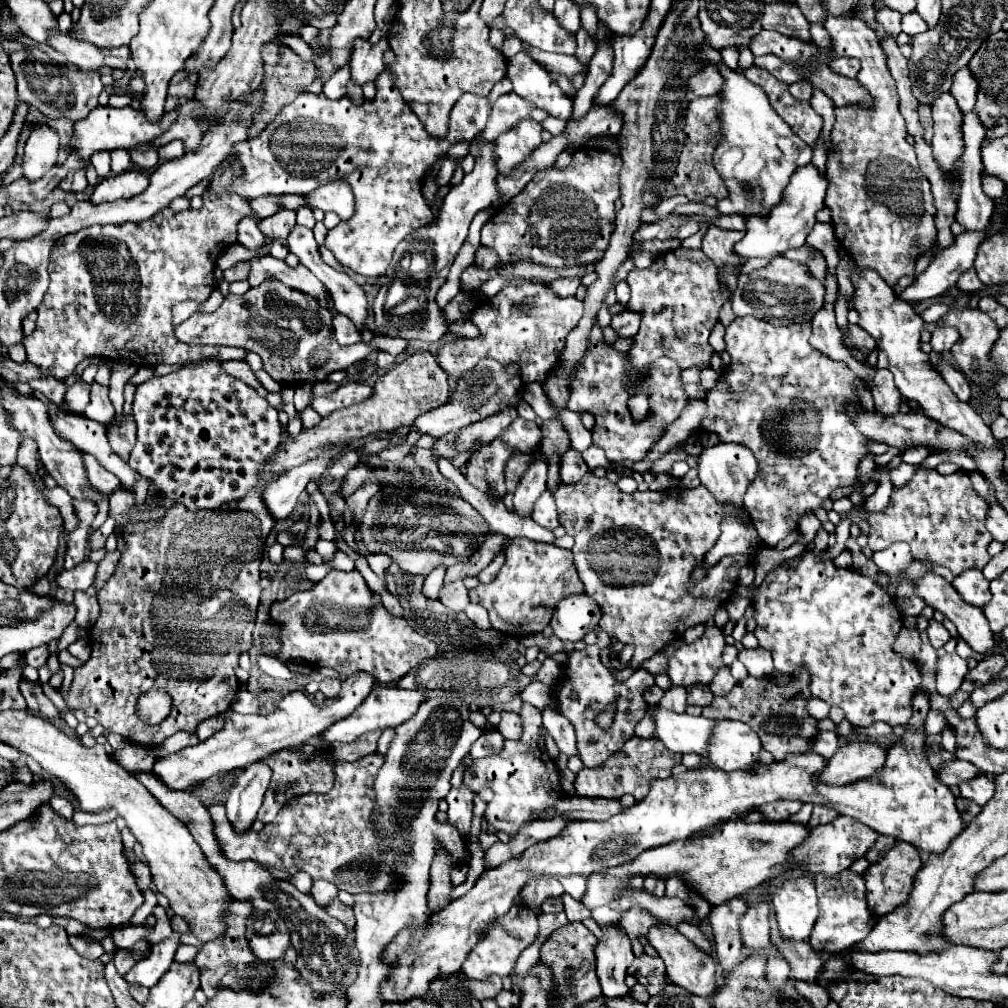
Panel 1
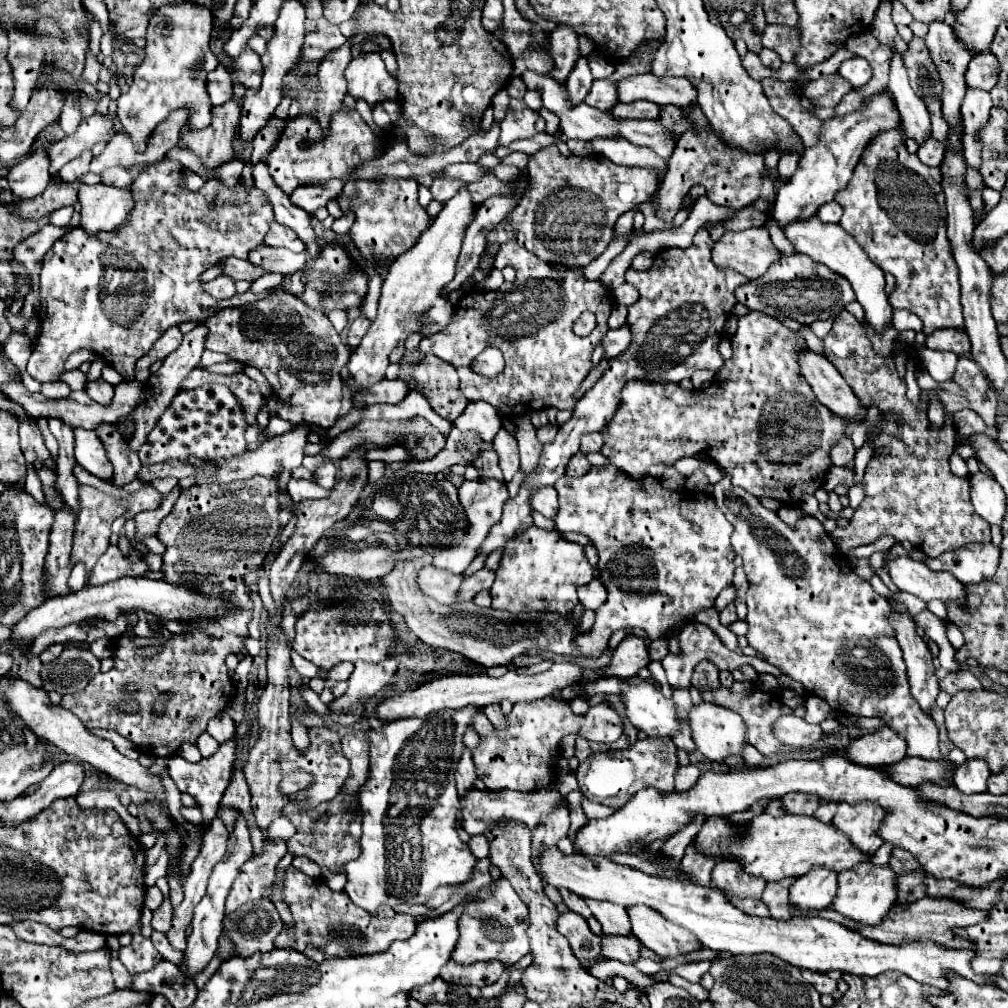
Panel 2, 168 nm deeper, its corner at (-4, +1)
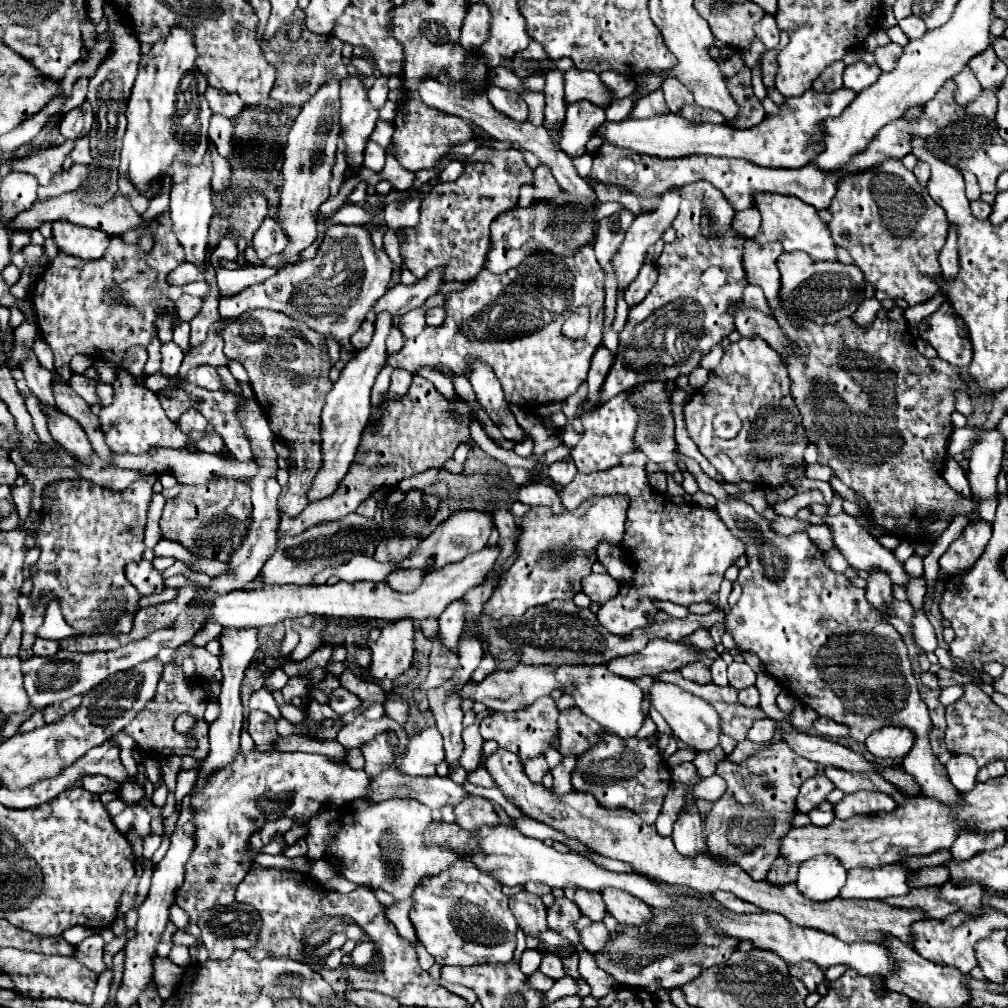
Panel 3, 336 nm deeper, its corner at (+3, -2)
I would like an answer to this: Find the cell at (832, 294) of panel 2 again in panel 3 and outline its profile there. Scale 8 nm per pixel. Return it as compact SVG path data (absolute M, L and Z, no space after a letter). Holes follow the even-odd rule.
M804 251L782 253L778 259L778 269L782 273L782 305L786 311L802 315L798 319L808 319L814 323L836 323L850 317L858 305L864 301L864 273L856 265L844 265L842 261L814 261Z

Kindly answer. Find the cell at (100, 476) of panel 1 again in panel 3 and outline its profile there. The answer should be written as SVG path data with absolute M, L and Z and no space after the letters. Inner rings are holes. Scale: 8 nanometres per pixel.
M40 403L42 413L46 415L48 421L48 429L52 433L52 437L62 445L68 447L68 453L72 453L74 457L78 457L84 465L88 465L88 457L92 453L92 447L88 443L88 437L84 435L84 429L68 415L64 415L60 409L56 407L48 407L44 403Z

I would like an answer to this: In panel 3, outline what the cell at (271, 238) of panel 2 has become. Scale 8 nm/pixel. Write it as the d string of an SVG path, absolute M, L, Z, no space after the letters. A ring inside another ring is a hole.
M270 217L264 219L262 227L256 231L254 241L252 241L252 249L256 251L260 261L282 253L286 245L288 245L288 239L284 239L284 233L282 233L280 225Z

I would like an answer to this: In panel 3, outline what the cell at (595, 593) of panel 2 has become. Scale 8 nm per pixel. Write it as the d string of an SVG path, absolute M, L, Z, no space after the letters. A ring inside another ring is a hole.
M592 573L584 579L582 591L590 597L590 601L606 603L608 599L612 599L620 591L620 583L616 579L612 579L608 573L606 575Z

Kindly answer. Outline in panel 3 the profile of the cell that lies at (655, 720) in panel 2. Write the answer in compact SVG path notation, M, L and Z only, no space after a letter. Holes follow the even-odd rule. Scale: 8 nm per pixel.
M560 665L556 667L556 681L562 693L574 697L576 709L622 739L634 737L646 719L642 713L642 689L636 683L610 673L604 665Z

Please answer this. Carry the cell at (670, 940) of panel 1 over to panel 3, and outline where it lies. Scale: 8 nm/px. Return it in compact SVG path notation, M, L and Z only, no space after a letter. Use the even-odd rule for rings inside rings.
M604 887L600 889L602 899L606 903L606 911L620 923L620 925L636 925L650 919L648 907L642 905L640 899L636 899L632 893L616 887Z

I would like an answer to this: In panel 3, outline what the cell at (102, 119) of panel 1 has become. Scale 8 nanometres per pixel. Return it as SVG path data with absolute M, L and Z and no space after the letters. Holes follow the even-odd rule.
M68 139L64 145L60 147L48 147L48 149L42 149L34 155L28 155L28 157L20 157L20 159L14 159L12 163L12 171L22 171L22 173L30 173L38 179L40 185L48 185L48 181L62 171L62 163L64 163L64 157L70 153L70 149L74 147L74 141Z

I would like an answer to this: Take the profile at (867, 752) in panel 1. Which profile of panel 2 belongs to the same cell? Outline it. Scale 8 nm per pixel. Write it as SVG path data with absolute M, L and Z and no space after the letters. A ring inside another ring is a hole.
M891 728L867 732L861 738L855 738L847 746L843 746L847 760L873 768L897 764L907 756L905 750L907 750L907 742Z

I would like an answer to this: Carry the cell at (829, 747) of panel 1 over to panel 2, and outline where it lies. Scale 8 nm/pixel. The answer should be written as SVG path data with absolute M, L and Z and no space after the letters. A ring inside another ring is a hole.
M783 716L777 724L773 724L775 736L793 750L813 750L823 740L823 730L817 724L809 724L797 716Z

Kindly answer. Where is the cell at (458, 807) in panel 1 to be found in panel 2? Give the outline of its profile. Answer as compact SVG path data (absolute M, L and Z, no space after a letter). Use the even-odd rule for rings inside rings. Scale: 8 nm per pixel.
M465 748L463 756L461 756L459 764L457 764L455 780L457 780L457 792L459 792L459 798L465 798L471 790L475 790L477 772L475 772L475 766L473 766L473 760L471 760L471 754L469 754L467 748Z

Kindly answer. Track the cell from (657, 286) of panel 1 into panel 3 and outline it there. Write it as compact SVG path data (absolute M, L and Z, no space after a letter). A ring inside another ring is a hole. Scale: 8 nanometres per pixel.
M708 181L688 183L676 189L682 195L680 211L672 221L676 239L664 245L656 263L660 273L656 285L642 303L628 311L628 323L620 333L618 355L604 383L604 391L600 391L602 403L644 380L667 381L675 380L680 374L689 375L702 355L734 331L734 319L728 315L728 309L732 301L742 299L746 287L742 267L746 237L732 229L734 209ZM702 203L706 203L710 215L710 233L714 239L708 239L700 229L700 217L704 215Z

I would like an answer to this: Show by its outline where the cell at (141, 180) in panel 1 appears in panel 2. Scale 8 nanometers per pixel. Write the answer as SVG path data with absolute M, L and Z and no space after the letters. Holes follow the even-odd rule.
M107 184L79 188L81 202L81 228L95 234L99 230L115 230L123 224L133 208L133 190L115 188Z

